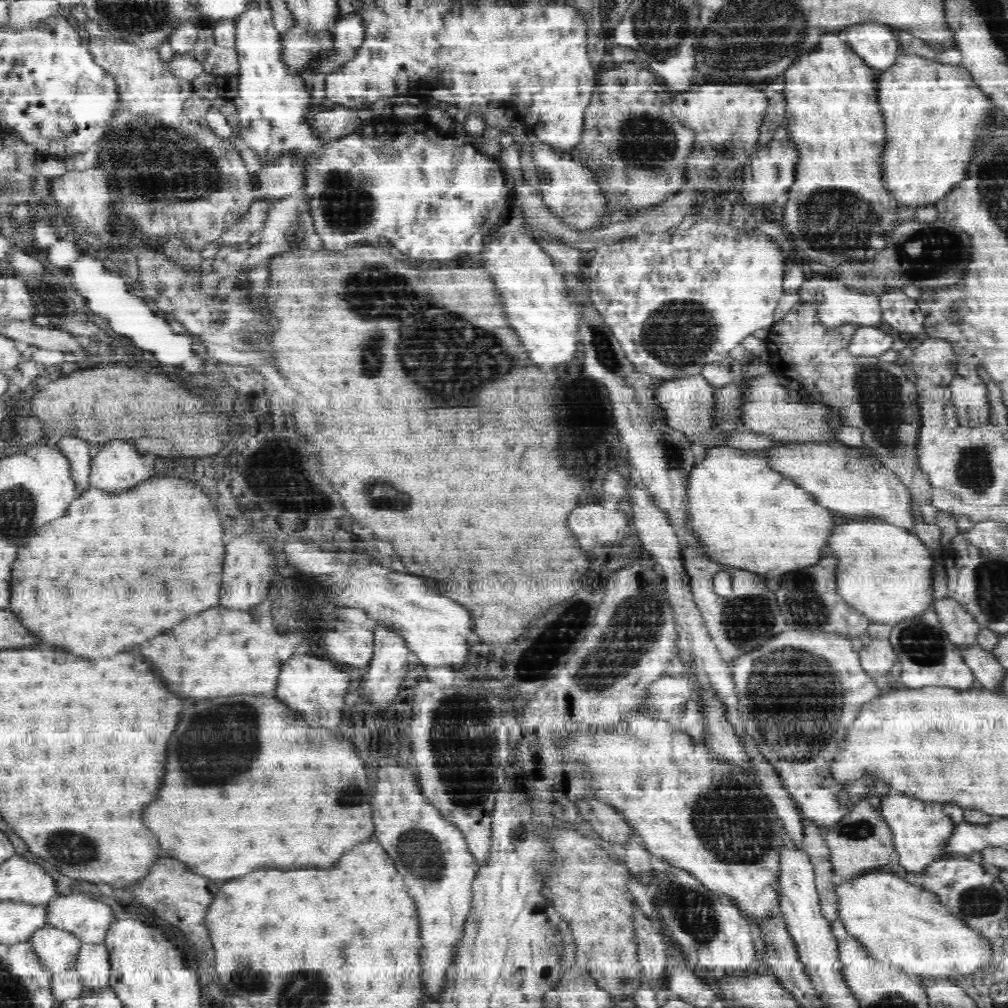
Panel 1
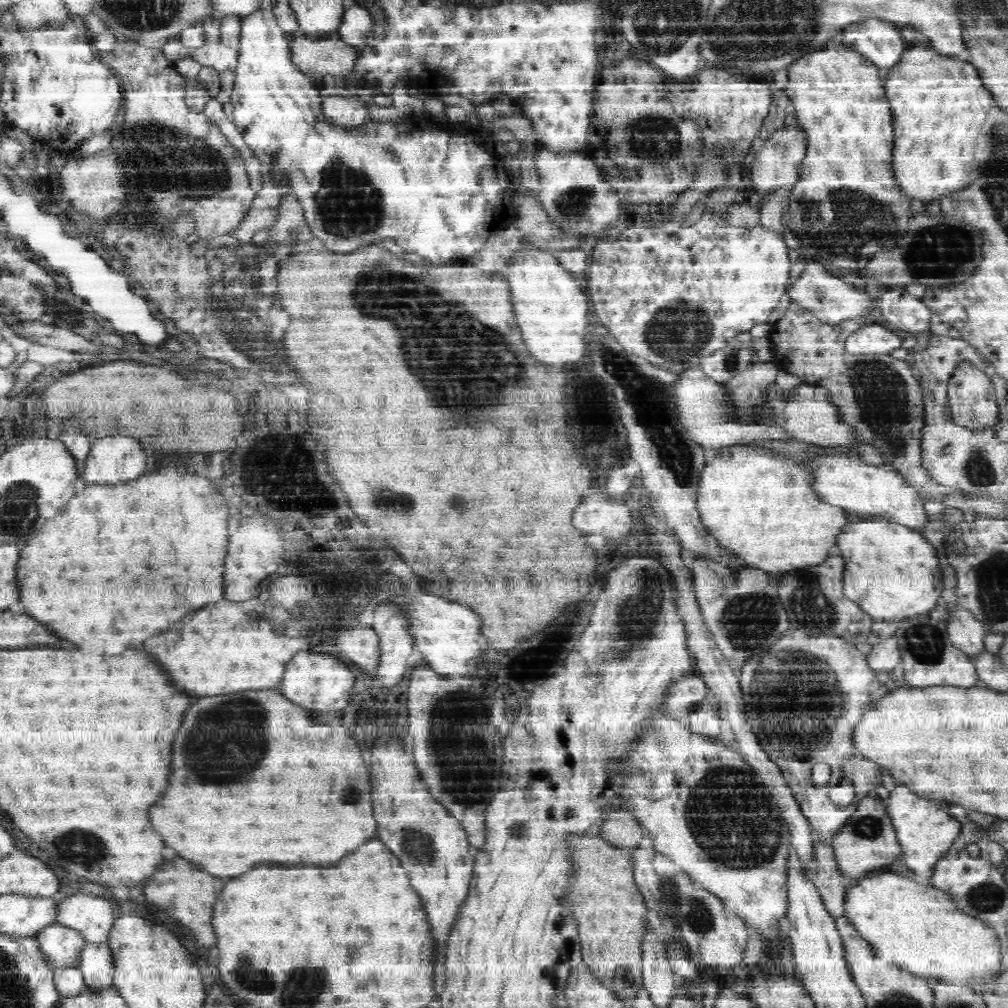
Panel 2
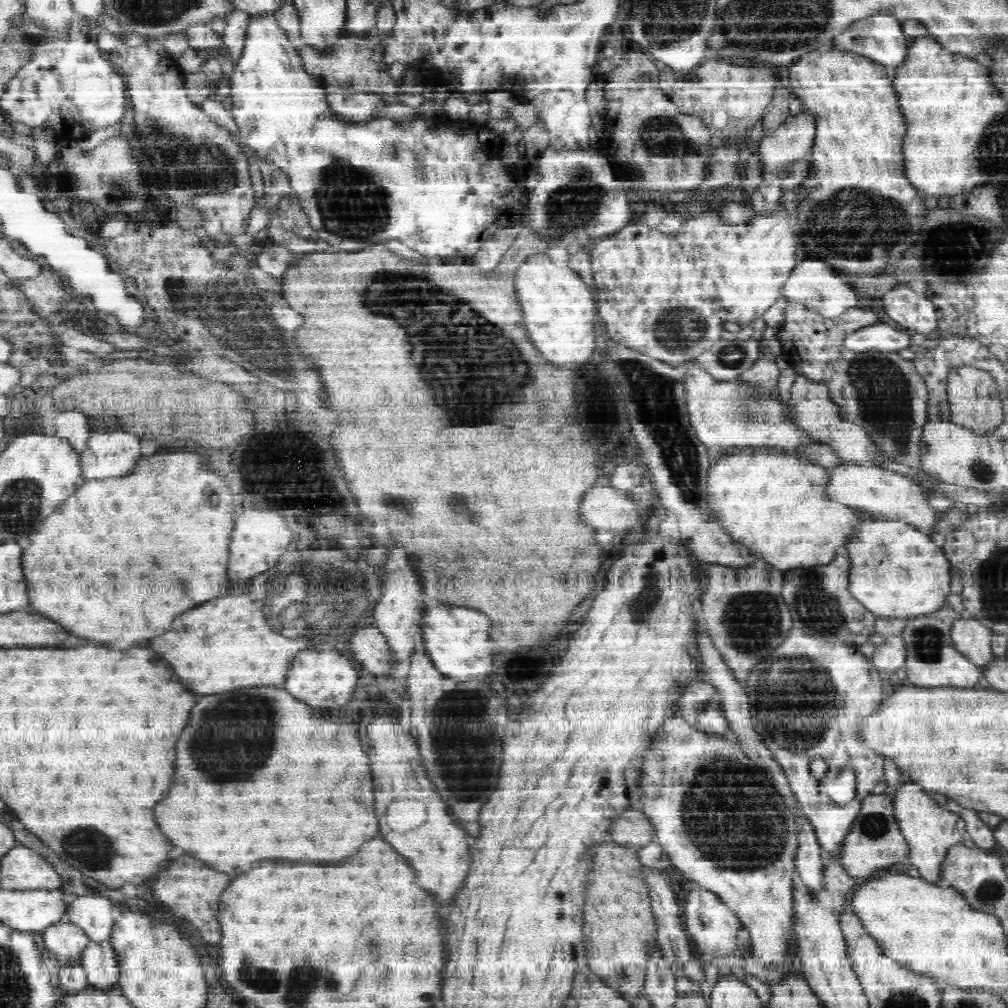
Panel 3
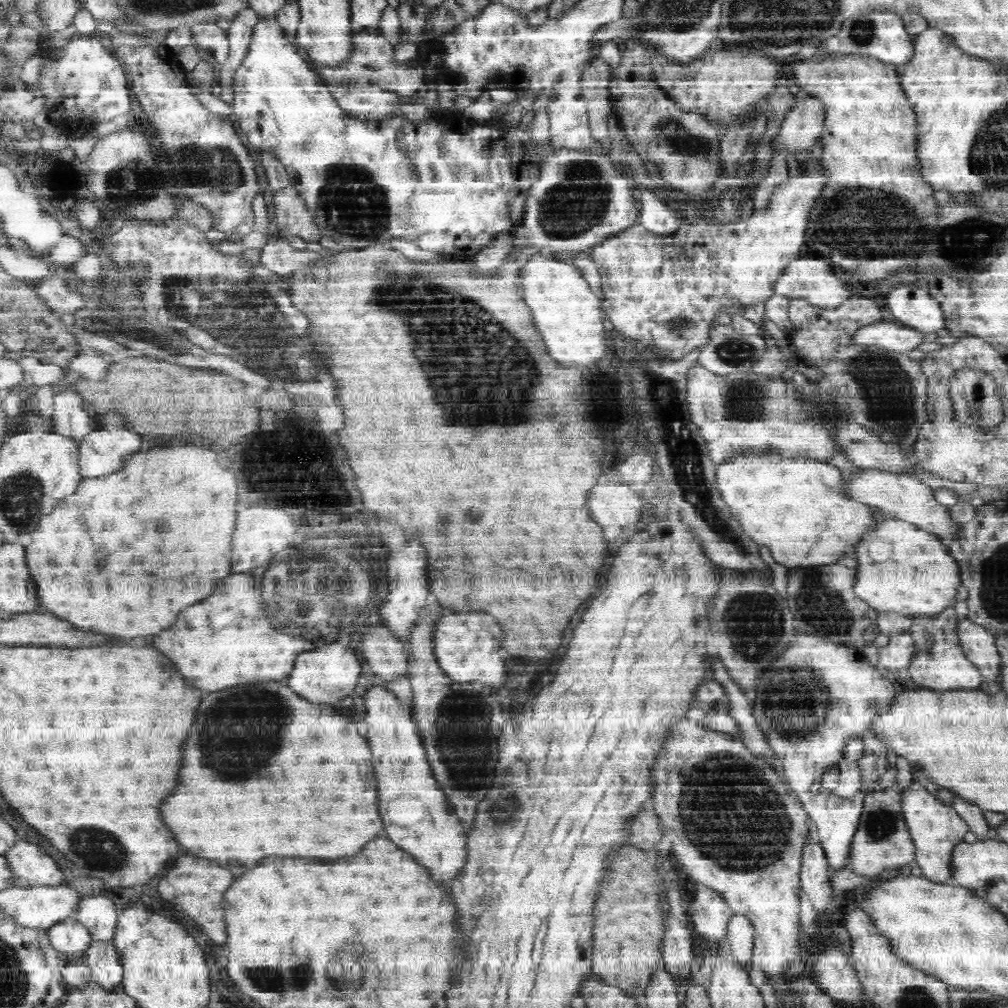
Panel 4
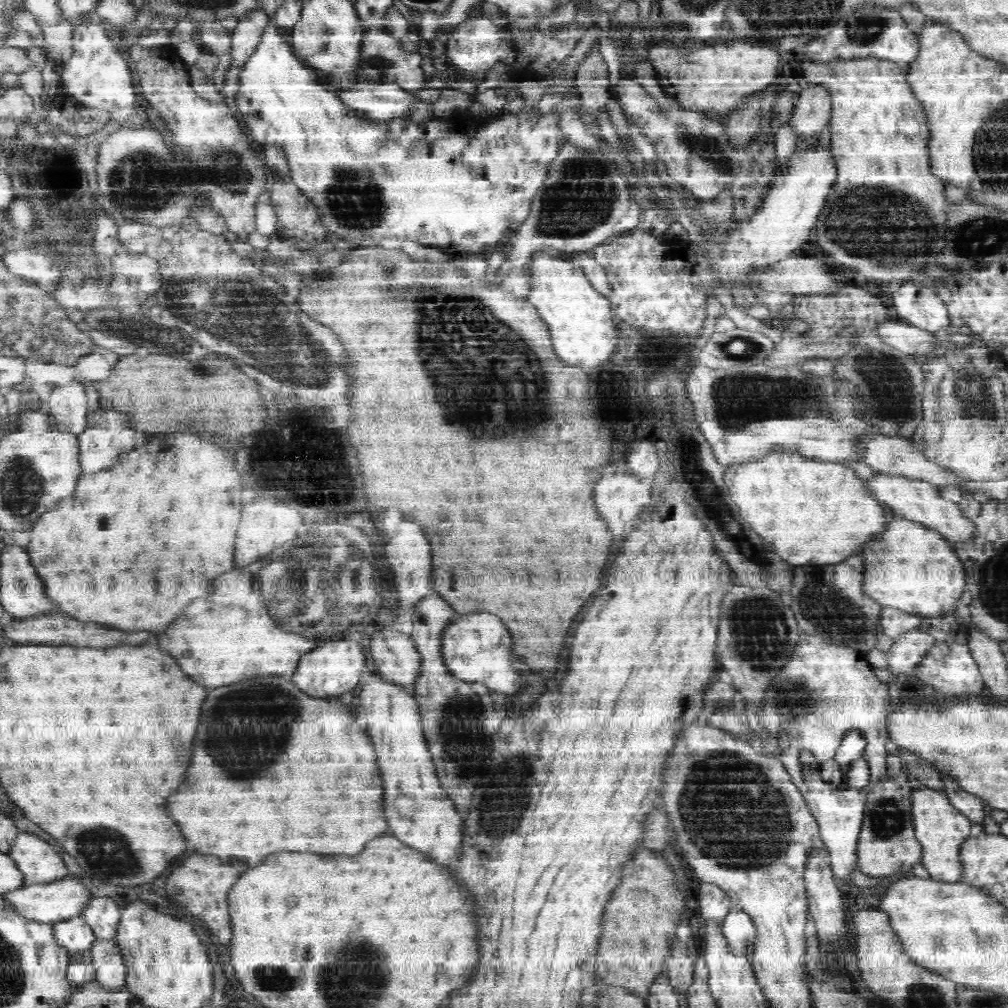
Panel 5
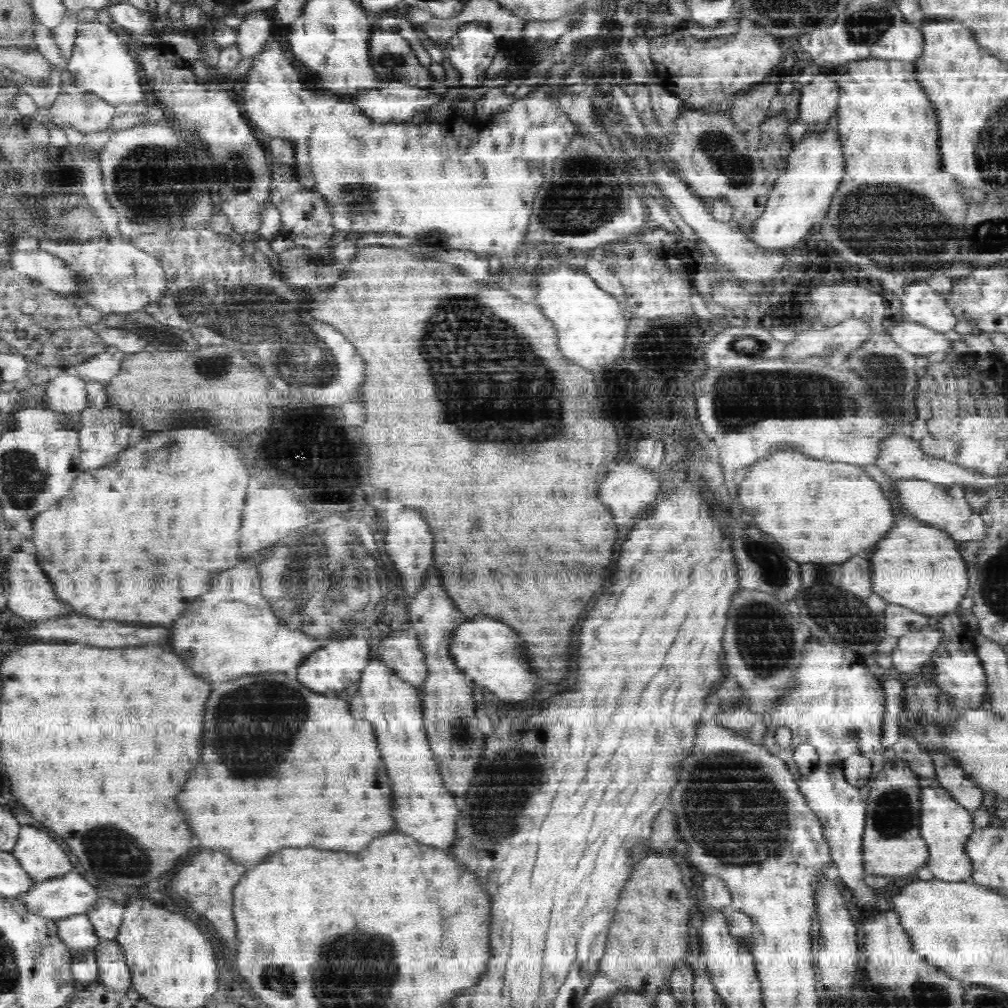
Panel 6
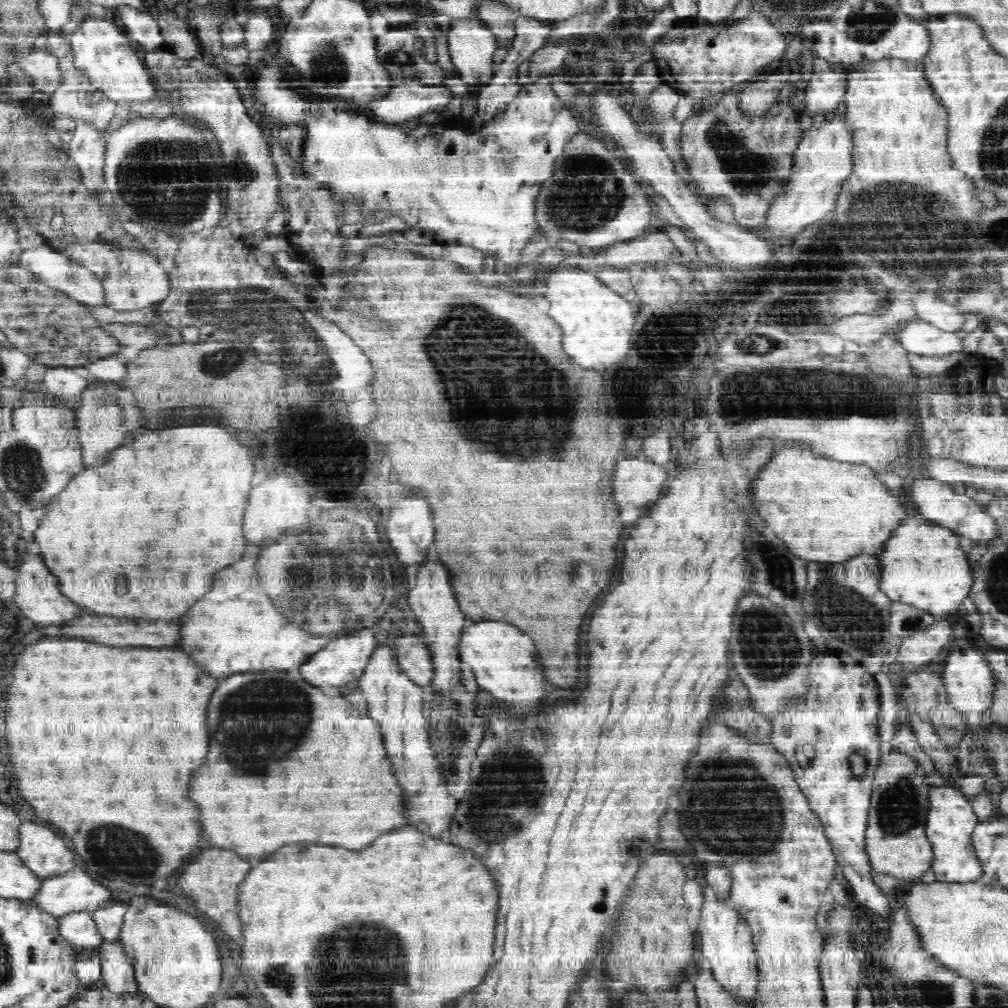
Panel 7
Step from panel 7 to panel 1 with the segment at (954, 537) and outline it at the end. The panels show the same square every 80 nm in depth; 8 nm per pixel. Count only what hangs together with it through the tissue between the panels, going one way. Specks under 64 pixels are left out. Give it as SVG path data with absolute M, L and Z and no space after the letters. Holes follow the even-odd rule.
M880 519L852 520L836 530L830 548L840 560L840 596L856 610L864 612L873 623L894 626L935 604L934 558L914 530Z

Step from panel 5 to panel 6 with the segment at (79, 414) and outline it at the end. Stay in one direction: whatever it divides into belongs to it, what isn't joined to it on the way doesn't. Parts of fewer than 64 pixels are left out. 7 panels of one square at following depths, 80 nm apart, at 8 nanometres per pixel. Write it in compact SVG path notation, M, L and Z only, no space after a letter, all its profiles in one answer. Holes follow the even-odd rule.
M62 370L58 376L48 380L48 408L58 412L70 412L78 418L78 413L86 406L86 382Z

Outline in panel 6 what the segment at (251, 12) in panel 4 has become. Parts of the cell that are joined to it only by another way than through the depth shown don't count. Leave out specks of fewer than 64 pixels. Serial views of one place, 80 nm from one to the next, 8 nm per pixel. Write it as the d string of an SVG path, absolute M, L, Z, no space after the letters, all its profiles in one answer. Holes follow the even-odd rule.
M264 12L249 13L237 27L236 45L244 57L257 56L272 40L272 20Z

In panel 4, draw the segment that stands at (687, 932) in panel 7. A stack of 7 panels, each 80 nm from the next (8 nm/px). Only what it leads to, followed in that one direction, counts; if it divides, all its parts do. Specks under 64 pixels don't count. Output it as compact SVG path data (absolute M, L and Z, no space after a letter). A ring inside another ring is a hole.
M628 845L612 853L610 859L612 872L595 906L593 976L642 1000L652 975L656 969L660 969L663 936L671 915L666 895L666 878L658 871L662 856L648 859L646 850Z

